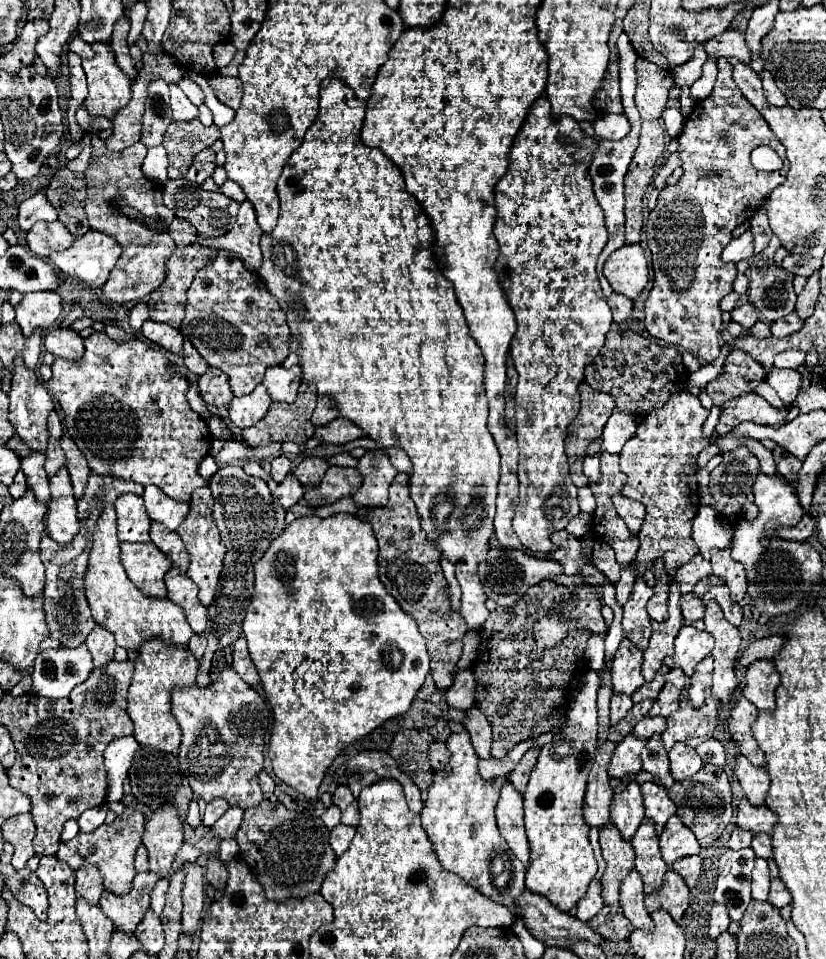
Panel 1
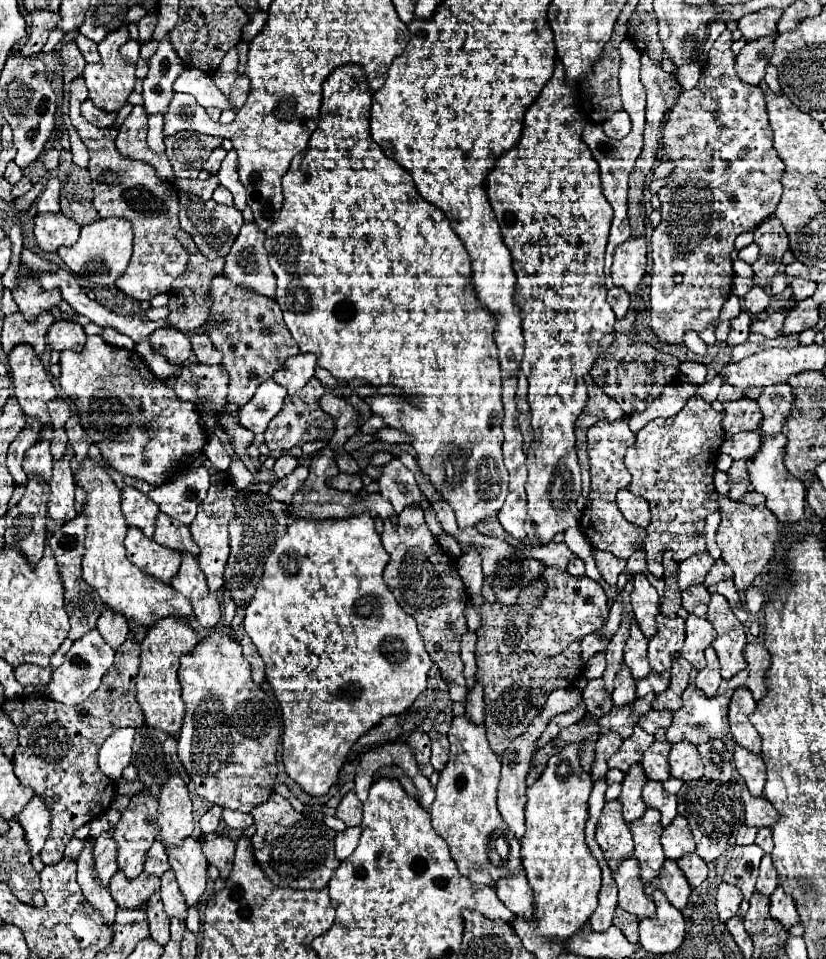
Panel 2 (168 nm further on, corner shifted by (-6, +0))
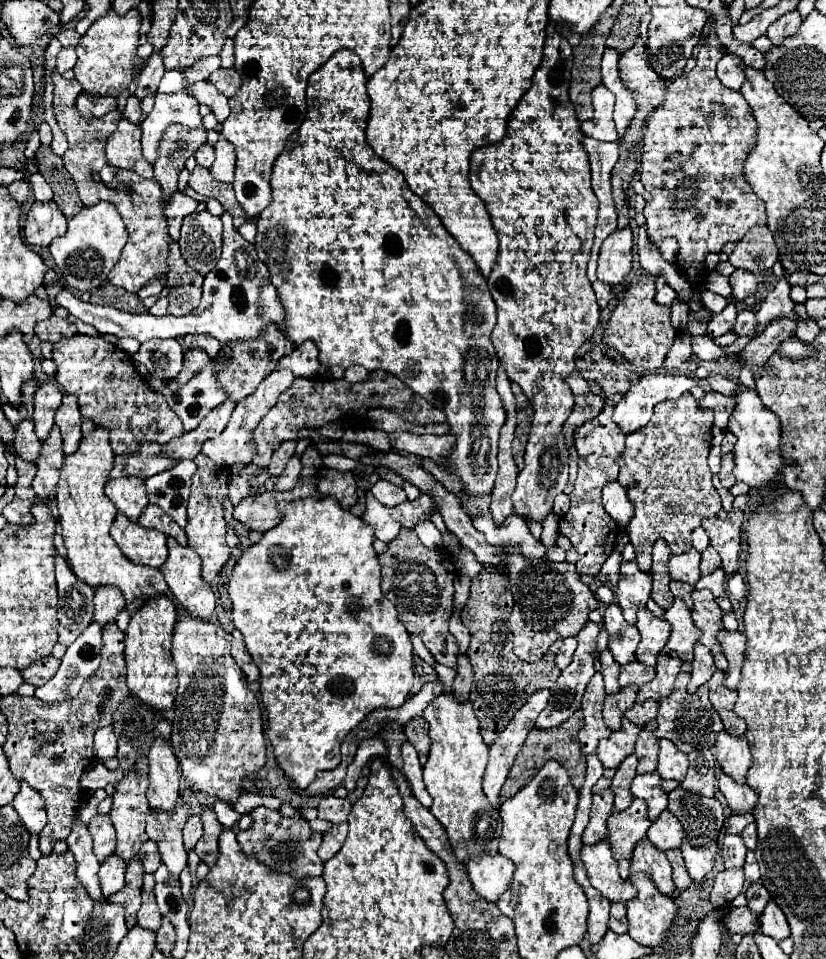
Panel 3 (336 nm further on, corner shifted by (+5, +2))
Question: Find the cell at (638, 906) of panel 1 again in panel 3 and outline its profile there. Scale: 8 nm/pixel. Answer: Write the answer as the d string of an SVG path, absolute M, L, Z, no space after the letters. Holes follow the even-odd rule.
M609 841L583 847L581 859L587 867L591 885L601 891L611 903L627 903L631 897L635 897L631 881L619 877L619 863L613 859Z

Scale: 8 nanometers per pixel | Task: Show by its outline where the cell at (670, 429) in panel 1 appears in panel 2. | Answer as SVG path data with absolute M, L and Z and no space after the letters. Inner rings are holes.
M692 397L684 409L668 419L654 419L646 427L636 433L634 445L626 451L626 467L632 473L632 481L628 489L634 495L642 495L650 503L650 525L646 527L644 551L648 561L648 571L654 577L662 577L662 553L666 549L674 551L674 561L680 563L694 553L706 551L704 543L704 519L706 515L718 511L718 493L714 489L714 473L716 473L716 459L720 453L720 445L724 441L722 431L722 413L716 413L710 403L700 397Z

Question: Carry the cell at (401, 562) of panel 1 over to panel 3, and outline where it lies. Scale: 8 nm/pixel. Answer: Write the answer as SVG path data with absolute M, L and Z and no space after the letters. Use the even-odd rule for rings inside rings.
M401 529L399 535L387 543L387 551L379 555L381 561L381 591L399 613L399 621L413 635L419 635L425 647L433 653L435 661L455 669L457 643L449 633L449 617L453 615L453 581L457 569L453 561L447 561L443 551L431 551L423 547L413 529Z

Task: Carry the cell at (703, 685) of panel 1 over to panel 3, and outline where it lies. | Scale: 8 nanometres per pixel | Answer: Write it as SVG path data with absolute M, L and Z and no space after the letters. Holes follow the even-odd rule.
M701 643L695 645L695 659L693 659L693 671L691 671L691 681L689 681L689 691L697 691L701 685L705 685L711 675L715 673L713 657L707 647Z

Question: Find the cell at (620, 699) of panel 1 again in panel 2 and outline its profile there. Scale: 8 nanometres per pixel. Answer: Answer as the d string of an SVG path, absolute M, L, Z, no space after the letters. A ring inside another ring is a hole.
M622 663L616 679L614 679L614 691L612 691L612 699L614 699L614 707L622 707L626 703L632 703L634 697L634 689L636 689L636 681L630 675L630 669Z

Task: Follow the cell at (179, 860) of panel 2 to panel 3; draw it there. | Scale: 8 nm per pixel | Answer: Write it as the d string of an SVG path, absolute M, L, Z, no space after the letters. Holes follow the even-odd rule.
M179 799L175 813L155 813L151 811L147 817L147 837L157 843L161 861L167 865L173 877L179 877L187 867L187 849L183 845L183 825L187 823L187 805Z

